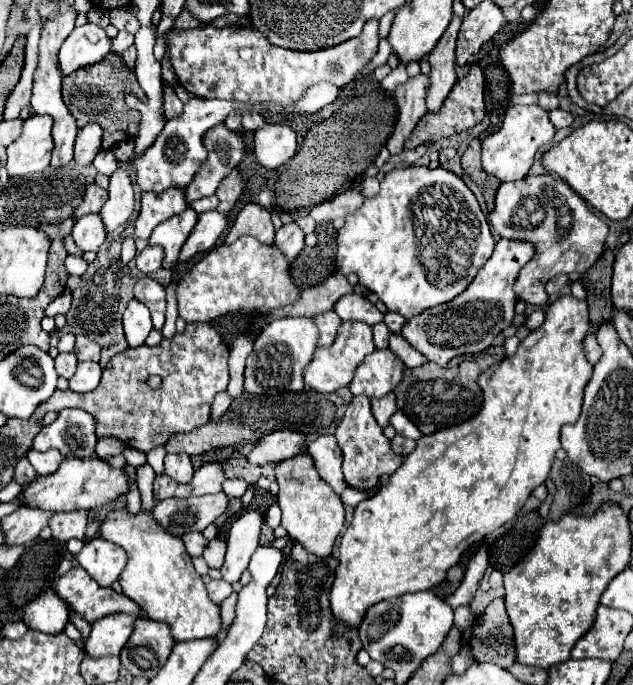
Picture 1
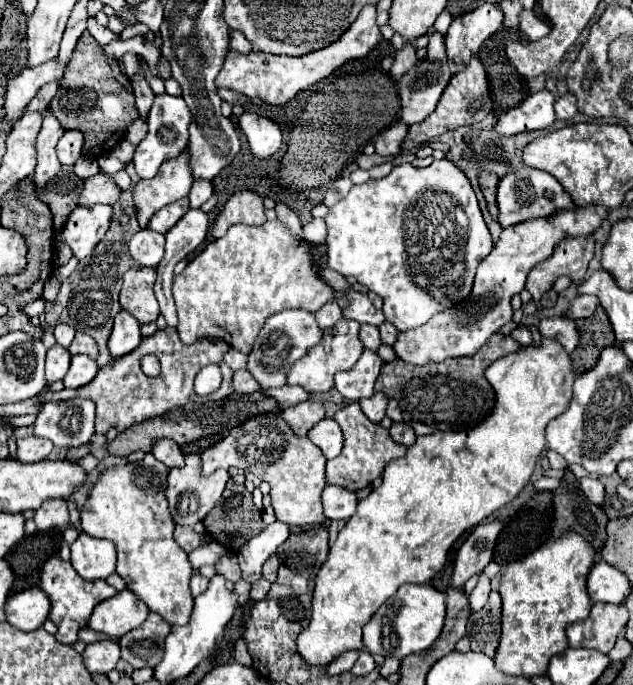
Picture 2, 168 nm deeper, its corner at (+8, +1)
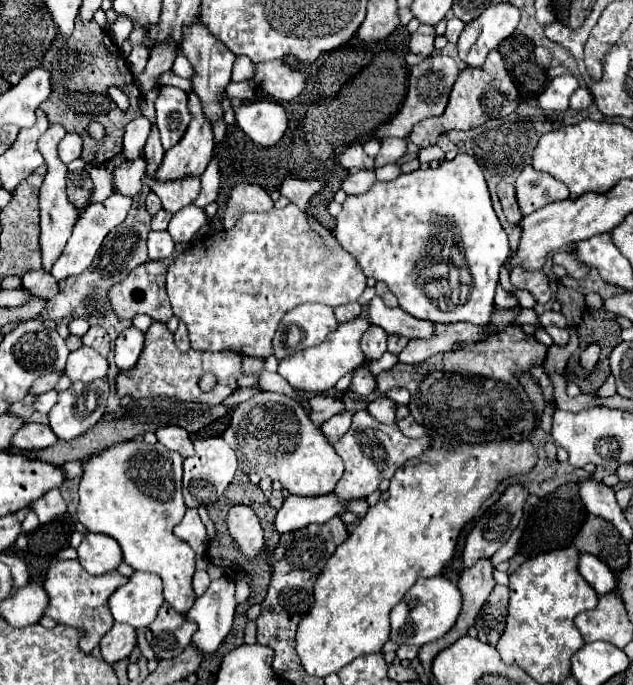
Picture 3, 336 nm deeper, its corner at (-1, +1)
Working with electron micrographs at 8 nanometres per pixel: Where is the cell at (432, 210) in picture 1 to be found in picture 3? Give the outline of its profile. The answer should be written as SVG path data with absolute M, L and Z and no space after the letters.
M459 153L453 161L445 161L437 169L403 173L389 183L377 181L363 195L349 195L337 215L333 235L357 257L367 277L375 277L389 285L391 293L399 299L401 309L413 317L437 323L471 321L473 325L485 325L491 321L499 269L511 255L511 249L507 233L493 211L483 171L471 155Z

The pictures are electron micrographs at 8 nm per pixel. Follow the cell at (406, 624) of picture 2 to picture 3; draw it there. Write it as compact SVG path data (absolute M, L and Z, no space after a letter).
M443 575L429 579L421 577L391 611L391 639L397 645L407 643L421 647L433 639L443 637L455 625L459 611L461 611L461 593L455 583L451 583Z

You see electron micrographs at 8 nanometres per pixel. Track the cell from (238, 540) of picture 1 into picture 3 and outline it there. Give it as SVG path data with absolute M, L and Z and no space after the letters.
M227 577L211 581L205 595L197 597L187 613L187 619L199 627L191 643L205 655L217 651L231 631L235 607L235 583Z

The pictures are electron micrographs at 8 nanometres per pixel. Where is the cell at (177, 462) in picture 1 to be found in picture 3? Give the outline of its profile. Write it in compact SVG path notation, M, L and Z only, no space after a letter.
M165 425L157 429L157 439L159 443L163 443L167 449L179 451L183 457L193 455L193 441L189 437L189 433L183 427L177 425Z

